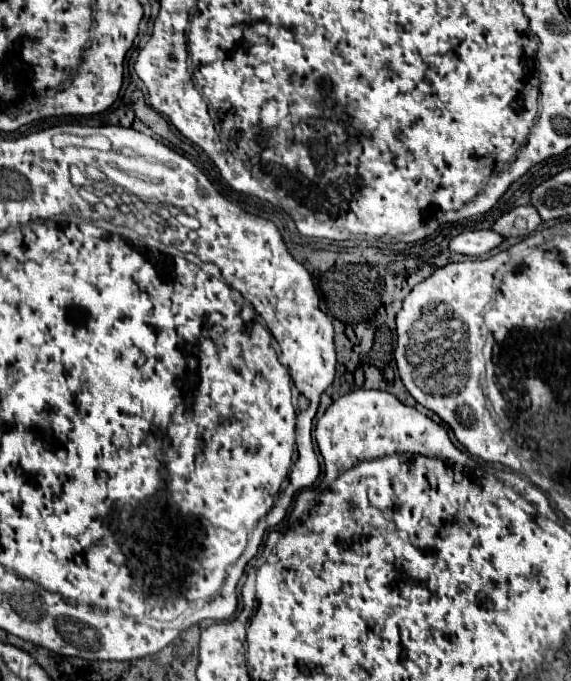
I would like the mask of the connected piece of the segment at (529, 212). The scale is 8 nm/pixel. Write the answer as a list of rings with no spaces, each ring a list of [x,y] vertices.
[[[527,205],[515,207],[509,213],[505,213],[493,223],[491,229],[503,237],[527,237],[537,229],[539,223],[541,223],[539,213],[531,205]]]

